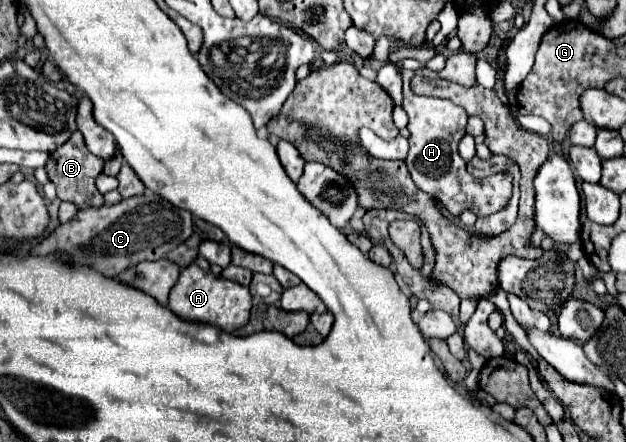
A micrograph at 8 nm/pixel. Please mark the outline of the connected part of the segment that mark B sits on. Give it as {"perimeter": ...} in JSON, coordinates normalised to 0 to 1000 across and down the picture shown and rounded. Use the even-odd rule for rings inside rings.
{"perimeter":[[[118,296],[102,328],[96,328],[86,346],[80,346],[80,360],[73,369],[73,391],[80,410],[89,419],[96,455],[112,455],[125,473],[141,473],[141,468],[166,464],[166,450],[160,437],[153,437],[153,419],[150,419],[150,405],[163,391],[163,378],[166,378],[166,360],[147,351],[134,328],[131,301]]]}

